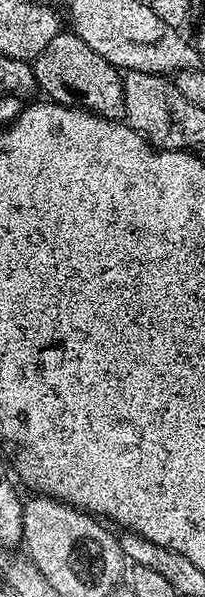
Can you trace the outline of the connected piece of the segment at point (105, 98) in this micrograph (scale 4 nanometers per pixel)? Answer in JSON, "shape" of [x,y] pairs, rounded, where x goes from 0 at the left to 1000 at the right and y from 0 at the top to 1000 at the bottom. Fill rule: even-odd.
{"shape":[[[298,54],[205,80],[205,87],[166,99],[166,116],[176,119],[176,141],[205,152],[220,151],[229,162],[263,171],[307,171],[317,174],[366,174],[405,183],[439,184],[483,198],[537,198],[551,201],[600,199],[605,194],[605,136],[580,116],[541,111],[420,67],[385,64],[376,57],[346,54]]]}

